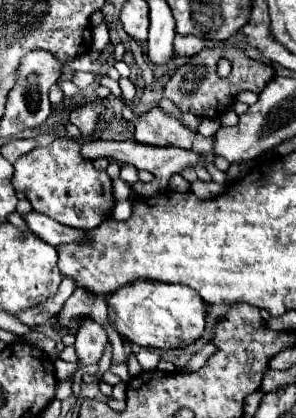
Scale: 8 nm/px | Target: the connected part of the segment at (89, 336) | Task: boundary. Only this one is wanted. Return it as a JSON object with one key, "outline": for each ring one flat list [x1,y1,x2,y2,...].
{"outline":[[80,317,80,327,76,333,76,343,74,343,78,351,78,363,80,365,98,363,106,343,108,343,108,337,102,325,92,321,90,317]]}

